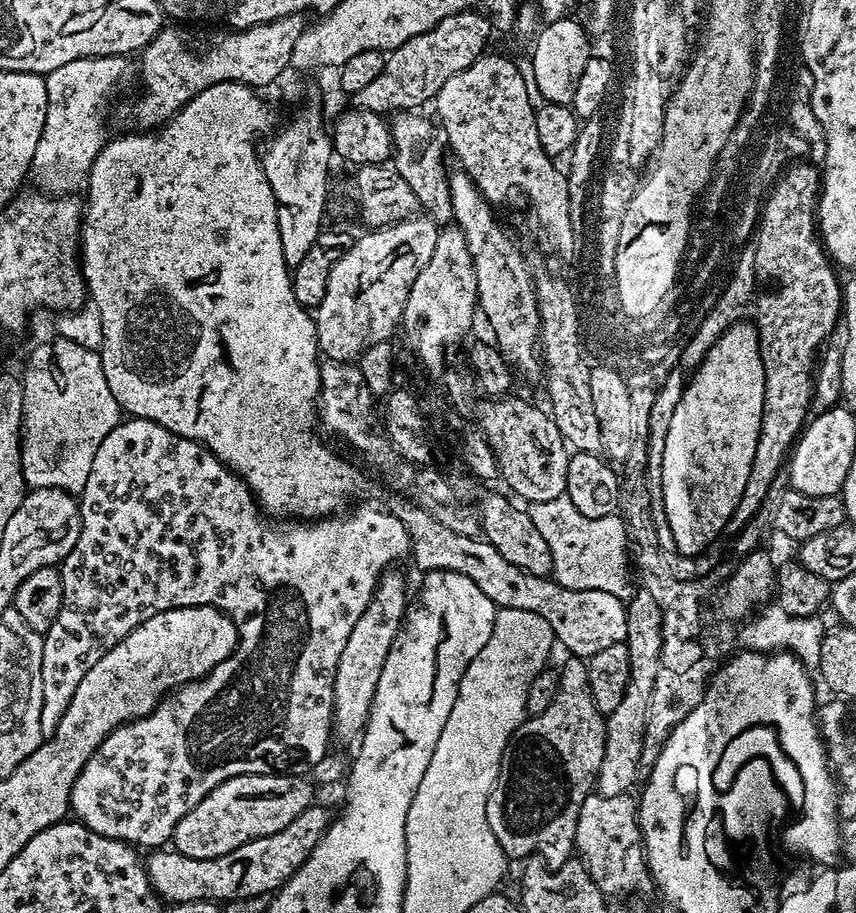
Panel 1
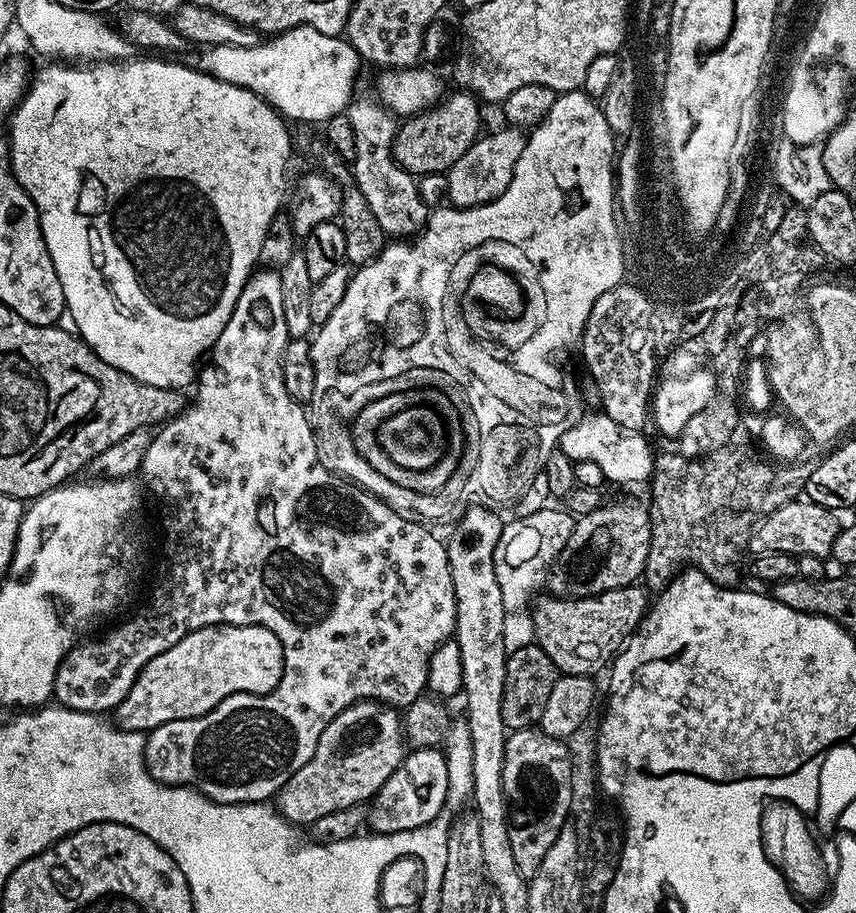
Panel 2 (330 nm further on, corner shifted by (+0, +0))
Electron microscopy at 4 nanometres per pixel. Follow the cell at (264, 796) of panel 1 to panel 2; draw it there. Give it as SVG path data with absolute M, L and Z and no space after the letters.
M361 700L359 704L352 704L342 710L342 714L338 714L338 718L334 718L334 722L330 722L330 726L322 730L322 738L318 738L318 746L310 762L306 762L302 770L298 770L280 787L274 800L275 807L290 823L311 826L325 814L334 814L334 810L343 810L345 806L371 801L382 782L386 782L386 778L390 778L390 774L398 770L405 755L406 741L401 713L395 708L377 704L374 700Z

